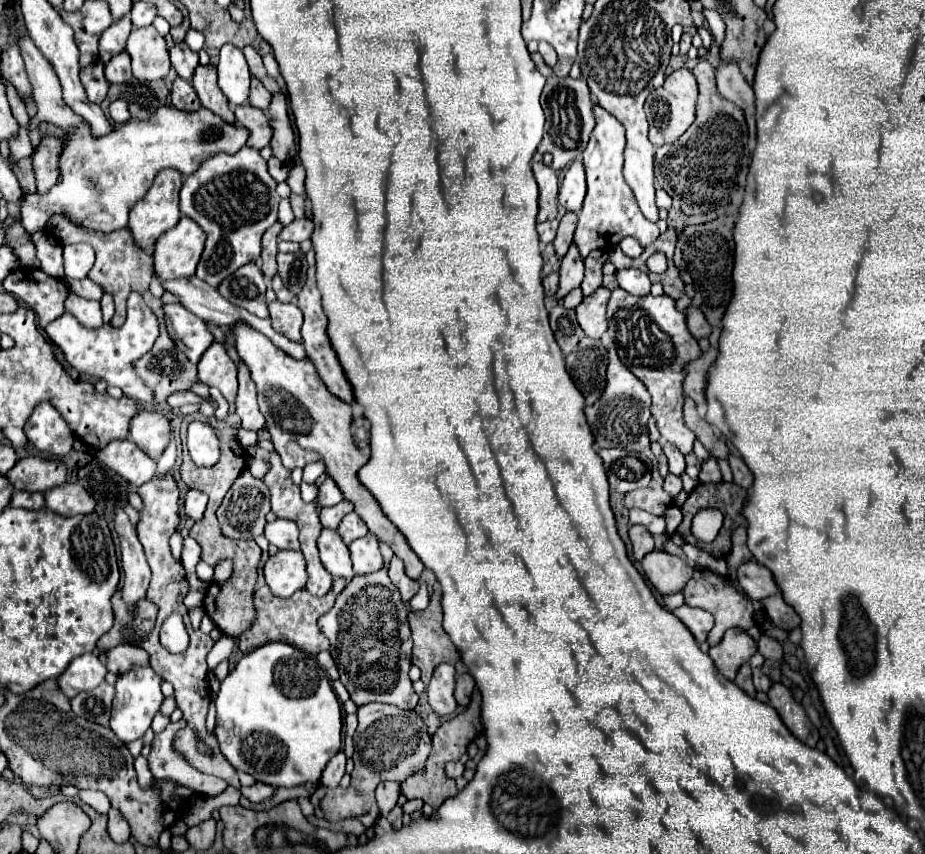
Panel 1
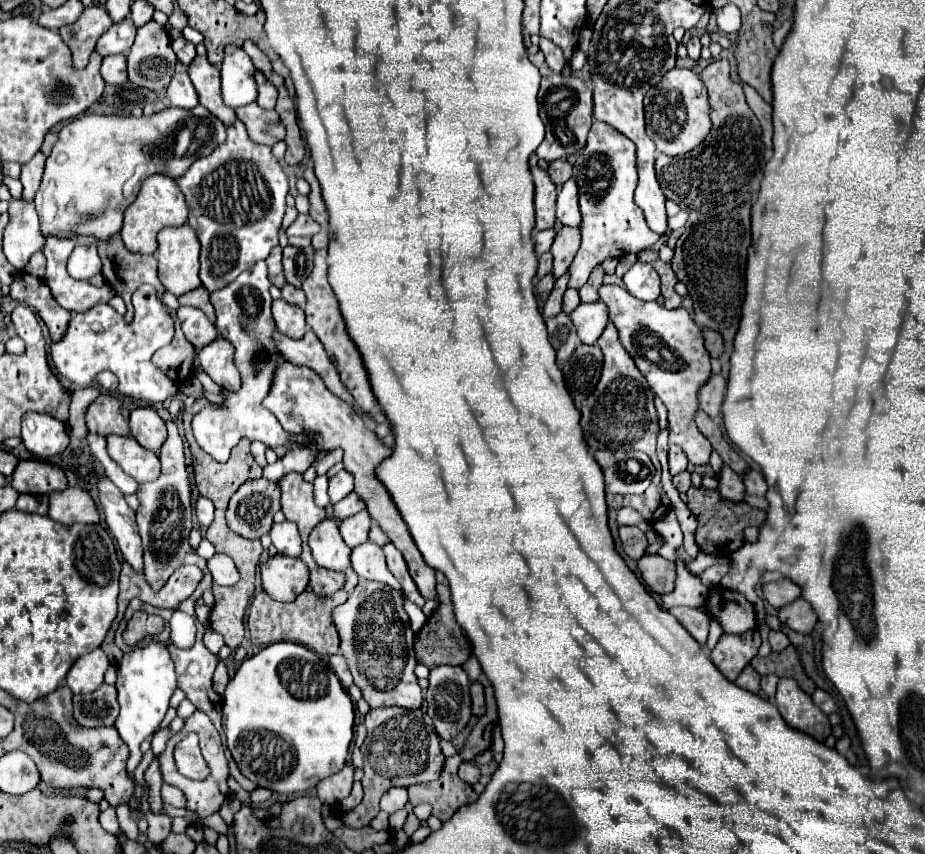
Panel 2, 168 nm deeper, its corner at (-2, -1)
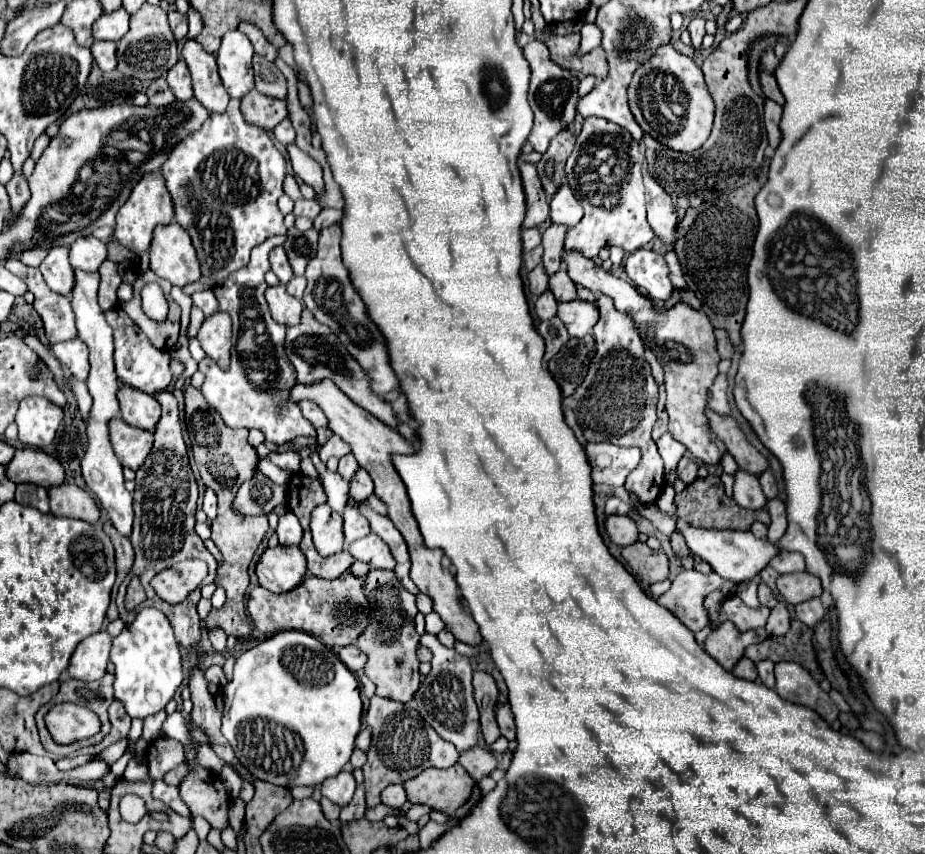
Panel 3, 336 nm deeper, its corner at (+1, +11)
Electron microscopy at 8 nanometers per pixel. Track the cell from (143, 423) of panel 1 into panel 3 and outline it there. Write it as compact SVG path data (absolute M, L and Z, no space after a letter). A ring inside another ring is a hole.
M121 387L117 391L117 399L121 405L121 415L123 421L133 425L133 427L143 427L153 431L159 417L161 417L161 407L155 395L137 391L133 387Z

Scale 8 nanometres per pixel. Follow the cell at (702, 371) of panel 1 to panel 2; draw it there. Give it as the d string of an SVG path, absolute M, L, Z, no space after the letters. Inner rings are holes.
M710 375L708 383L704 383L704 387L700 387L698 391L698 407L706 415L716 419L720 415L724 391L726 391L726 379L722 375Z

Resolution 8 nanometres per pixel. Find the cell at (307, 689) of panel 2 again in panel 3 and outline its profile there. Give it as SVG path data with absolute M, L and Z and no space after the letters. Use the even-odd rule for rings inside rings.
M281 631L237 657L233 681L225 687L223 735L241 765L257 779L281 787L315 787L335 777L355 749L363 715L359 691L355 673L347 671L341 659L319 639L303 631Z

